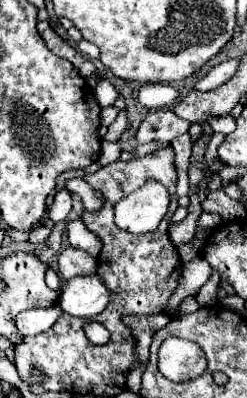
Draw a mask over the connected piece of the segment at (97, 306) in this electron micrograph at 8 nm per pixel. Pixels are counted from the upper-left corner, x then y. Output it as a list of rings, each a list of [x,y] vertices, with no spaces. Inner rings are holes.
[[[96,272],[90,276],[76,276],[72,280],[66,280],[62,284],[58,304],[64,312],[72,316],[92,318],[100,314],[110,300],[112,292]]]

